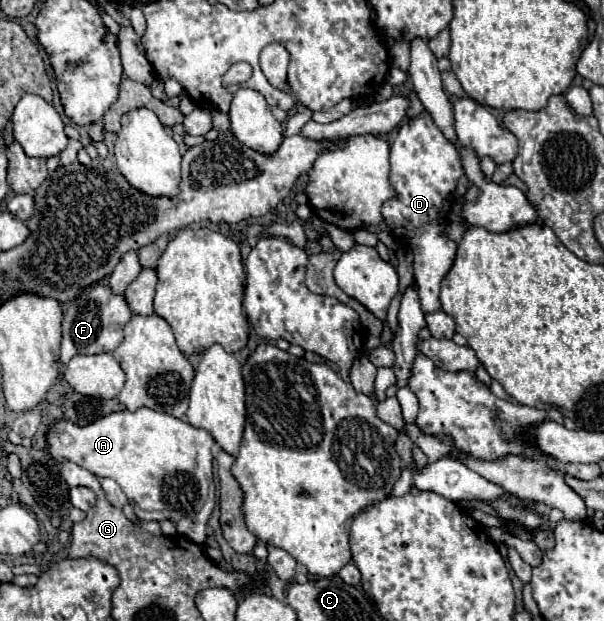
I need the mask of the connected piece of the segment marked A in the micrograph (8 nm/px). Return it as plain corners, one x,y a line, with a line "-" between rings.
141,407
135,413
131,411
119,411
111,413
107,417
101,417
87,427
79,427
67,419
55,423
55,427
47,435
49,441
49,453
55,459
67,459
83,469
95,473
97,477
111,477
115,479
123,493
127,495
134,506
135,514
139,519
146,521
162,521
171,519
177,527
177,531
185,537
189,537
195,543
203,543
207,537
207,521
213,511
216,498
213,482
213,455
211,447
215,439
209,431
197,429
189,425
183,419
177,419
173,415
153,411
149,407

